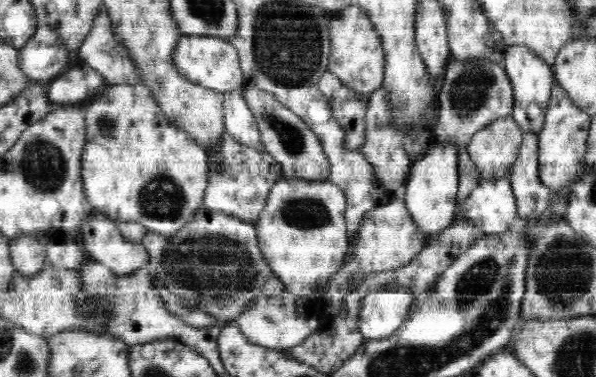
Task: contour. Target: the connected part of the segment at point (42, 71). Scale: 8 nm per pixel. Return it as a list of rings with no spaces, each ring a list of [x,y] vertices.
[[[39,25],[36,34],[19,49],[19,66],[30,83],[47,83],[65,71],[69,49],[49,25]]]

